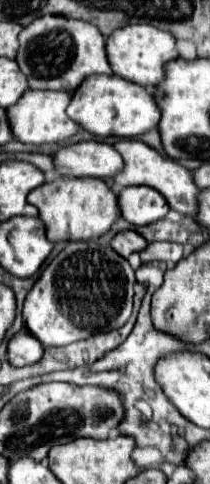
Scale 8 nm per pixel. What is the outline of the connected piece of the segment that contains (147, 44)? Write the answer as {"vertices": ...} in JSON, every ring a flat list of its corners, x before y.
{"vertices":[[125,25,113,31,105,41,105,51,115,75,143,87,155,87,157,83,161,83,161,79,165,77,163,65,171,59,177,59,175,37,153,25]]}

